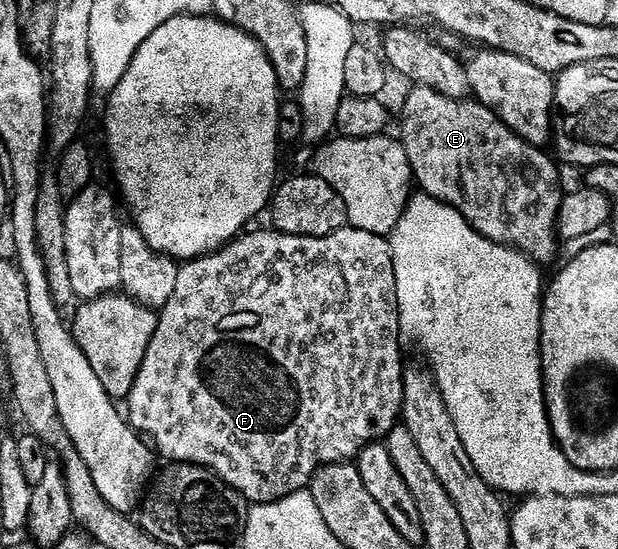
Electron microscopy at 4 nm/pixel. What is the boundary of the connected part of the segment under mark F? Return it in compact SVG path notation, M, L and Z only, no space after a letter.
M345 226L328 236L291 236L285 232L267 231L241 234L217 252L180 264L174 298L159 309L160 321L154 330L154 338L126 401L128 423L151 441L155 451L161 457L165 456L165 461L209 468L252 504L269 504L305 491L323 465L355 461L365 446L383 441L397 427L404 407L406 361L400 357L402 337L392 261L393 245L387 244L384 236L367 232L363 227Z

